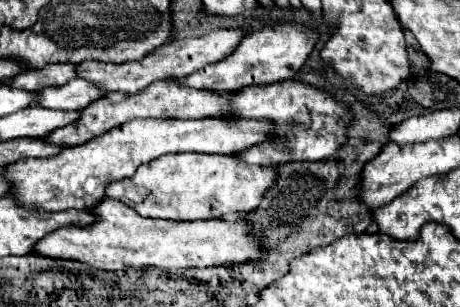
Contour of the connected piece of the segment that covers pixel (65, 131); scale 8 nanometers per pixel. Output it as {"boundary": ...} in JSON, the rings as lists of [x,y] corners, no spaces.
{"boundary":[[[159,80],[145,90],[139,90],[135,94],[123,94],[123,92],[111,92],[107,98],[99,98],[99,102],[93,102],[87,106],[87,110],[79,110],[83,118],[79,122],[71,122],[71,126],[61,126],[59,130],[53,130],[53,134],[45,136],[45,142],[59,142],[59,146],[77,146],[83,144],[111,128],[117,128],[133,118],[171,118],[171,120],[197,120],[197,118],[211,118],[225,114],[229,110],[225,96],[213,96],[203,90],[185,88],[177,82]]]}

